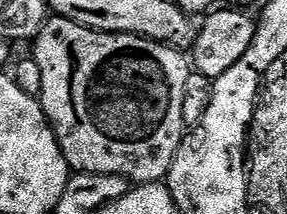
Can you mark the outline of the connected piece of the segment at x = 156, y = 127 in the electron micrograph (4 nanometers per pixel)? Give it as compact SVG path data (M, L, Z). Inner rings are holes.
M56 16L50 17L45 27L37 33L36 38L32 39L32 46L31 59L39 66L42 76L39 101L45 113L45 119L49 121L49 127L57 138L57 143L67 160L70 171L78 174L114 174L115 176L123 176L130 184L157 184L168 179L171 164L175 160L181 147L181 141L185 139L187 133L187 127L183 120L183 88L187 85L191 62L186 55L185 58L181 55L184 53L180 49L164 46L149 38L140 38L134 34L104 34L101 30L92 30L66 18Z

